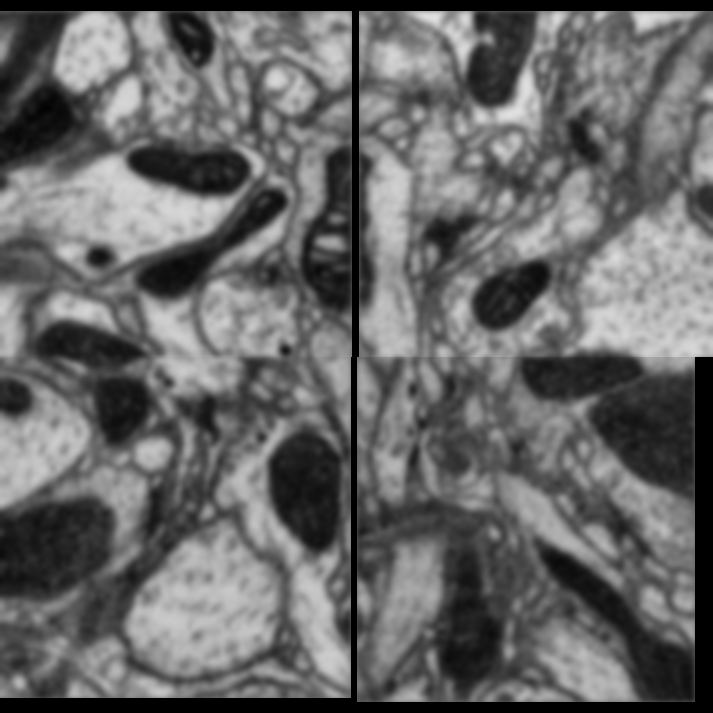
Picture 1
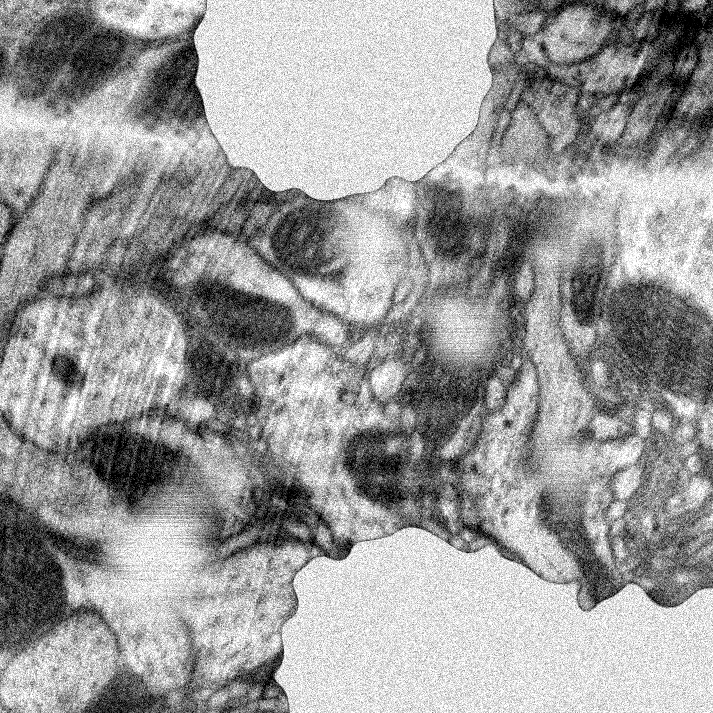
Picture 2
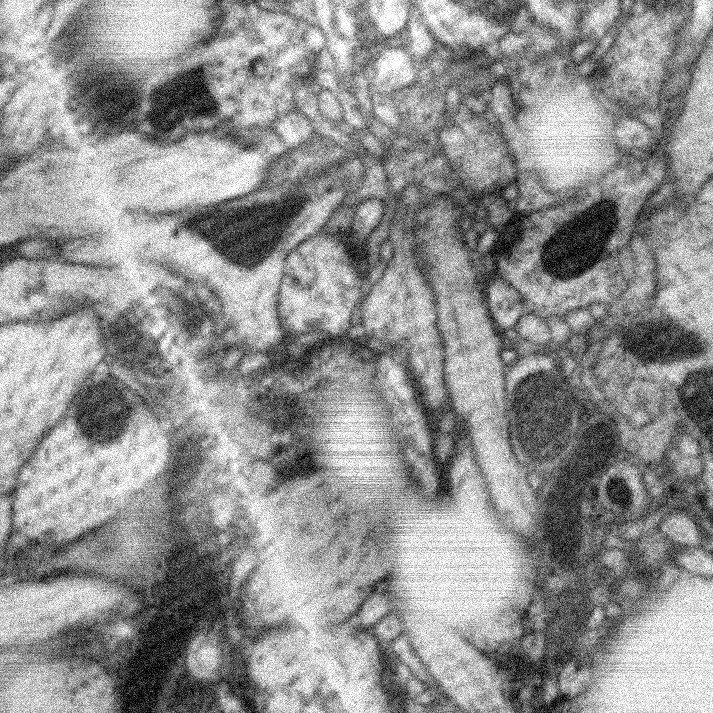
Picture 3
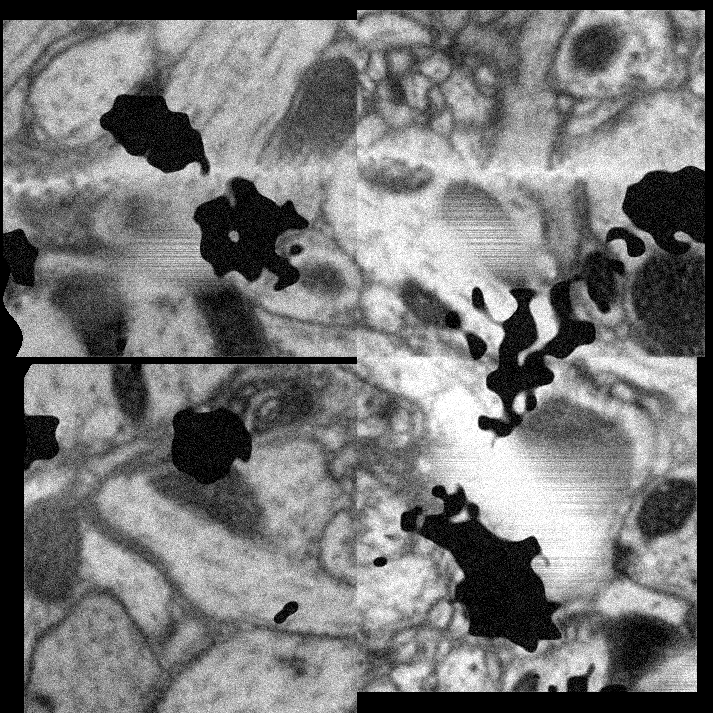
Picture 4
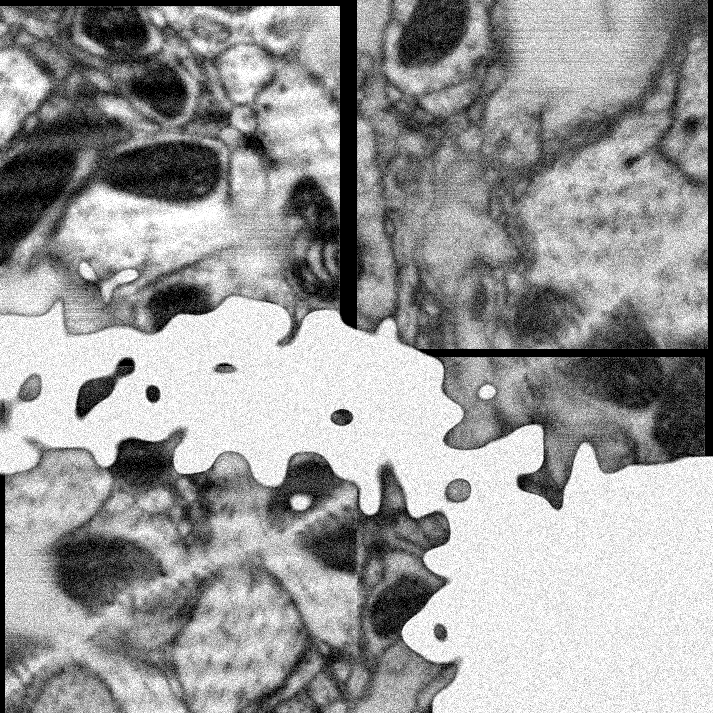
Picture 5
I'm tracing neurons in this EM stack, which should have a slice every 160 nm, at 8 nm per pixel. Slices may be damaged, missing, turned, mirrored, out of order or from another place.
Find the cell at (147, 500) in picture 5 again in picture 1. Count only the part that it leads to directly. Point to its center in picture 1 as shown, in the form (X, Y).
(154, 453)

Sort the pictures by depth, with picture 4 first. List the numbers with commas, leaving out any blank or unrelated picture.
4, 2, 5, 1, 3

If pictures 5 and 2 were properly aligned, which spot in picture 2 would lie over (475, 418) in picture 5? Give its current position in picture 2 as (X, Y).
(552, 422)

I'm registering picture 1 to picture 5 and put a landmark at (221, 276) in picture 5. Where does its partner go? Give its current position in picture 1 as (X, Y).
(232, 279)

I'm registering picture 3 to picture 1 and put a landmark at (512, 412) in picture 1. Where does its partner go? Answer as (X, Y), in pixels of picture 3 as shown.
(600, 373)

